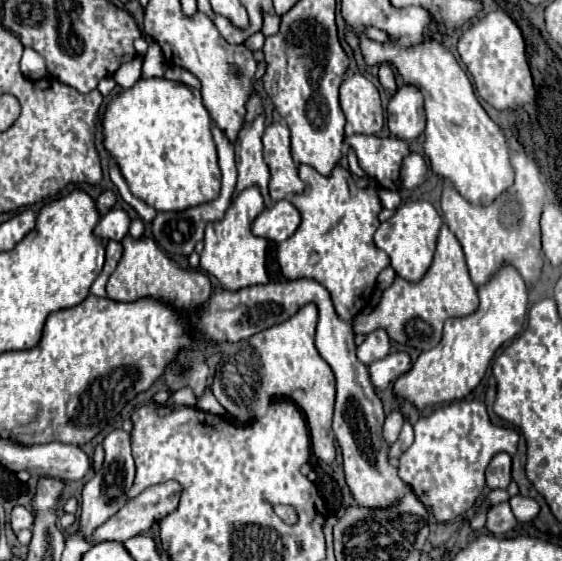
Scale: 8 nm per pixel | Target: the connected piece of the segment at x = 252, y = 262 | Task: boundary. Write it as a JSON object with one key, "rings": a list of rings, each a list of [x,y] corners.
{"rings":[[[257,187],[245,189],[239,197],[231,203],[225,217],[217,223],[209,223],[205,227],[205,249],[201,253],[199,269],[211,277],[215,277],[223,289],[239,291],[253,285],[269,283],[267,269],[265,269],[265,255],[267,255],[267,239],[259,239],[251,233],[251,223],[263,211],[263,197]]]}

